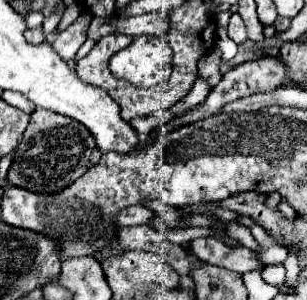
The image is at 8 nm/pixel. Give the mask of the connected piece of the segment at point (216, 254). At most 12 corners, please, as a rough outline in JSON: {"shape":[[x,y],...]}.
{"shape":[[195,239],[193,253],[237,273],[263,269],[257,251]]}

